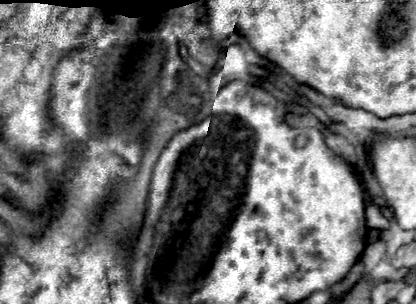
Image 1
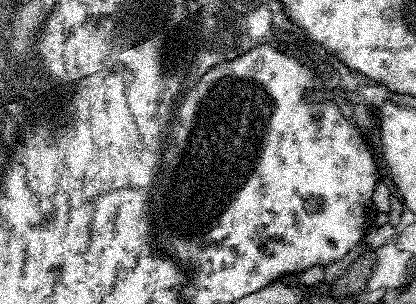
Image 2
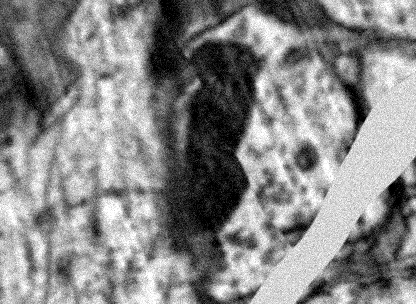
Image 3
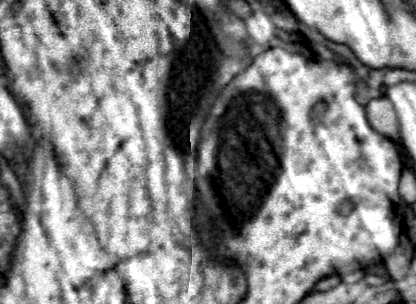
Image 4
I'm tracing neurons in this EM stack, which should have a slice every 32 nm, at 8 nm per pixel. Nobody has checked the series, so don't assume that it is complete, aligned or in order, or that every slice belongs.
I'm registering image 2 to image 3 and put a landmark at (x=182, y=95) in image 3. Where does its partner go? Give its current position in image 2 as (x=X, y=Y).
(x=188, y=102)

